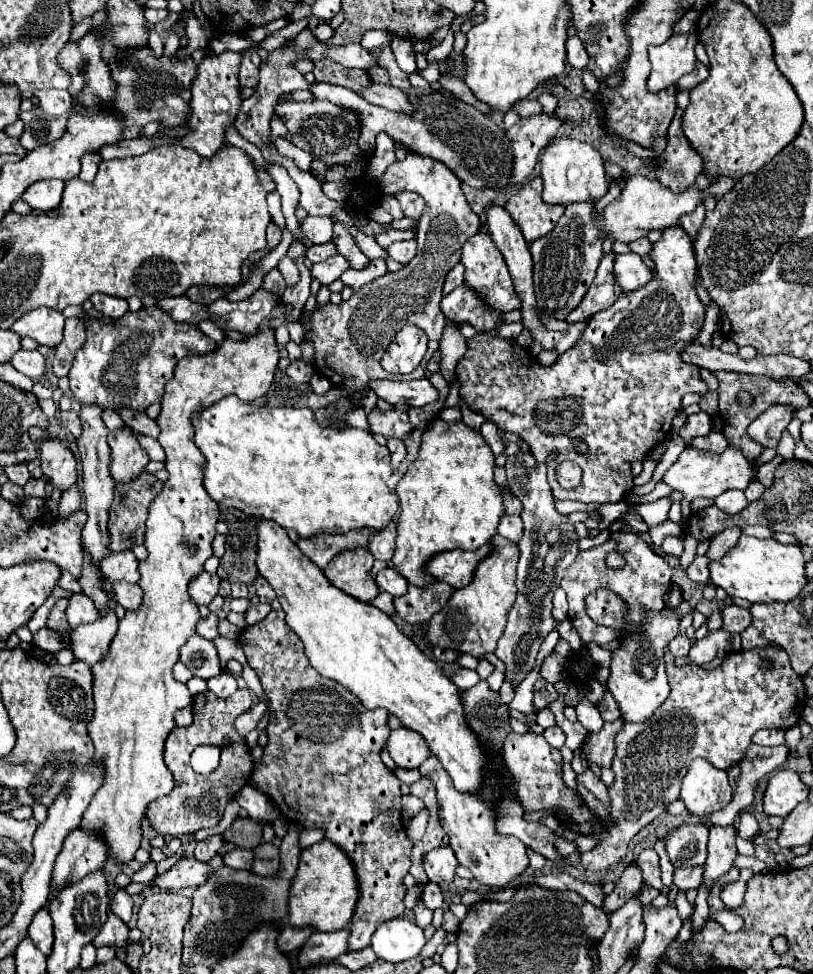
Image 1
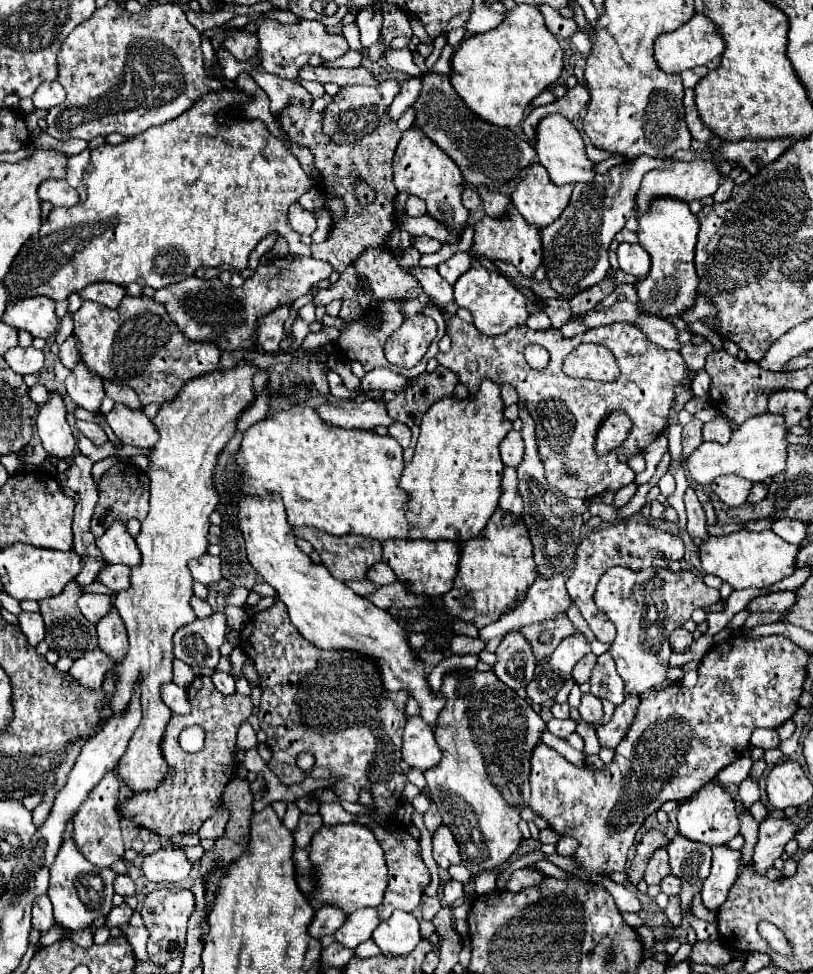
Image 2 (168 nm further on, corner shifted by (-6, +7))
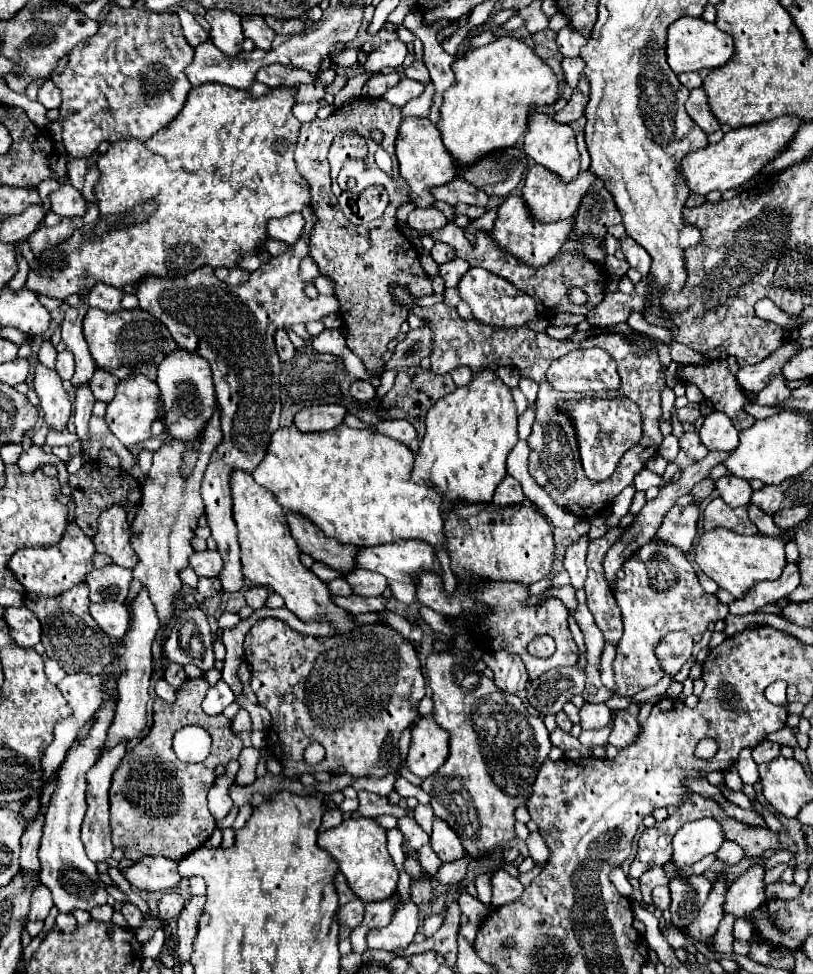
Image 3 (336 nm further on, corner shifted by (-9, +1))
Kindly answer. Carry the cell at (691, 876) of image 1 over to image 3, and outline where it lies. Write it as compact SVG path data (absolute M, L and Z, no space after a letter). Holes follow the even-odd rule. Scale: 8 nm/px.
M661 886L657 890L653 890L653 904L661 910L669 908L669 902L671 902L671 894L669 894L669 888L667 886Z

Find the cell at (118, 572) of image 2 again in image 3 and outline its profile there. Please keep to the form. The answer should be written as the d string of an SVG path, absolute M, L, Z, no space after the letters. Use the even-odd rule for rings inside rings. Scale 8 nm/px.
M109 564L101 570L89 572L85 582L91 588L91 602L103 602L103 600L125 602L131 582L131 570Z

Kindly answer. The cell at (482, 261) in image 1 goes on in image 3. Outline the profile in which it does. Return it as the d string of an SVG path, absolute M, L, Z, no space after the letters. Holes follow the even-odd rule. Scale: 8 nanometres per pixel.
M509 196L499 206L493 230L489 234L503 252L515 256L517 260L525 262L527 266L541 268L555 258L555 254L561 250L561 246L569 240L571 230L573 230L573 218L569 218L565 222L553 222L553 224L533 222L533 218L529 218L529 214L525 214L525 204L521 202L521 196Z

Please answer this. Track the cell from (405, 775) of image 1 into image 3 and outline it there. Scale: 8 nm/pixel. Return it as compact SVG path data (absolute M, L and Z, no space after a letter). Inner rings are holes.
M397 778L397 780L395 780L395 792L397 792L399 796L403 796L403 798L415 796L415 798L419 800L419 804L429 804L431 800L429 794L425 794L425 792L421 790L421 786L415 786L415 784L407 782L405 778Z

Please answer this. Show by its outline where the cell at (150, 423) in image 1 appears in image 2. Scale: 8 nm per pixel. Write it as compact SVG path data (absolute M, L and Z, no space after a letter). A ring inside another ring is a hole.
M104 380L104 388L106 388L106 396L110 396L114 402L122 402L130 408L142 408L142 404L138 402L138 396L132 388L126 388L120 384L110 384L108 380Z

